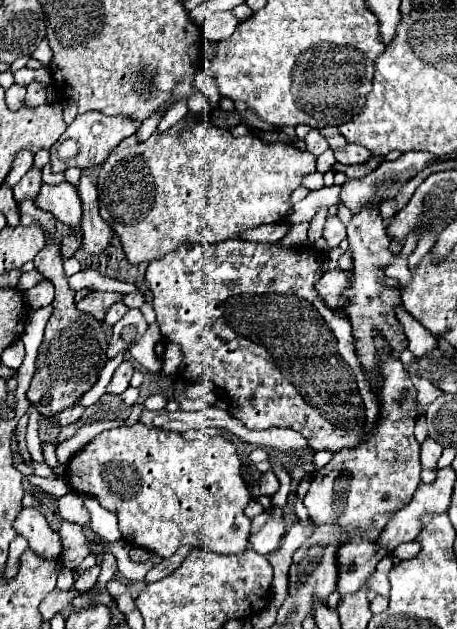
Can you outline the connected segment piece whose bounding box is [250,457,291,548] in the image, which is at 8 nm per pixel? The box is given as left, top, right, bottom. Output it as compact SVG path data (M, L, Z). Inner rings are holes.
M268 458L271 469L277 476L280 483L280 490L272 496L272 508L258 514L252 520L252 530L250 530L250 546L254 544L280 544L286 524L284 524L284 506L290 492L291 477L287 470L273 460Z

